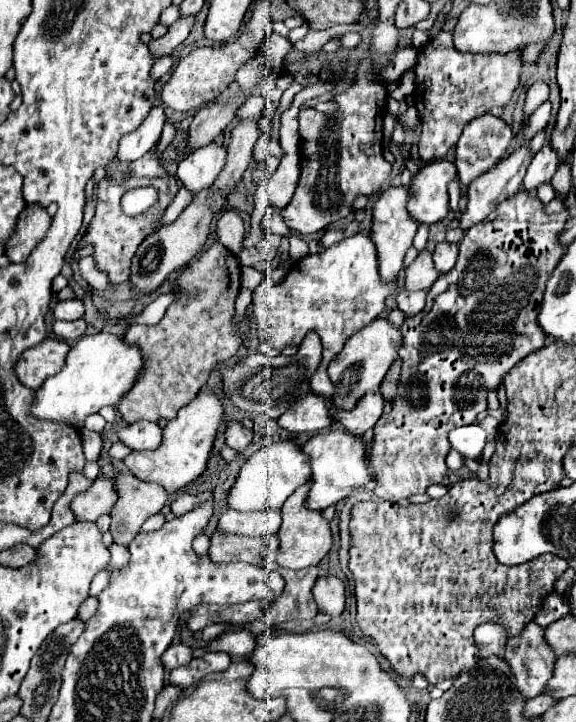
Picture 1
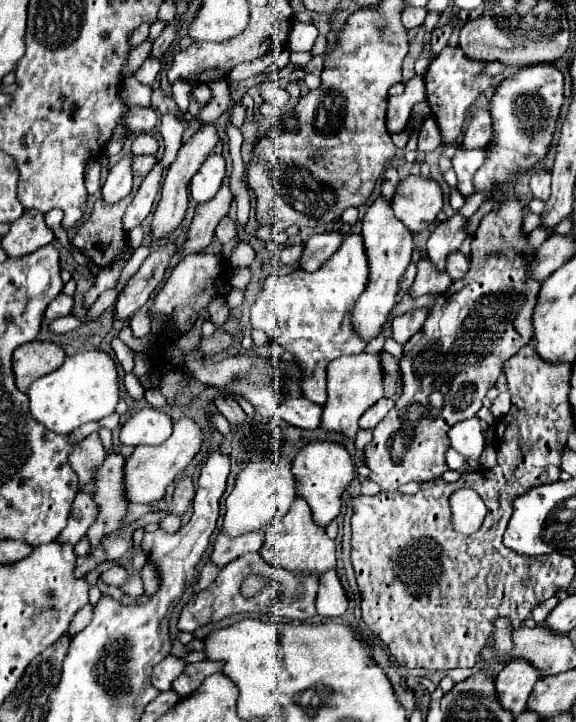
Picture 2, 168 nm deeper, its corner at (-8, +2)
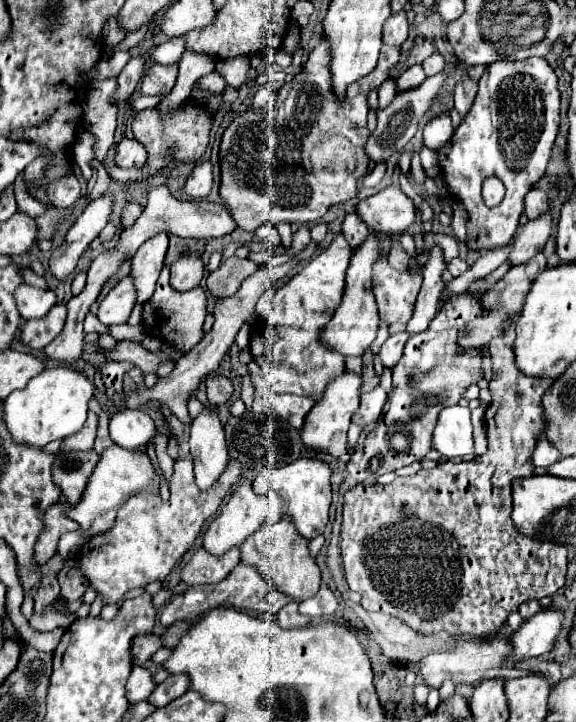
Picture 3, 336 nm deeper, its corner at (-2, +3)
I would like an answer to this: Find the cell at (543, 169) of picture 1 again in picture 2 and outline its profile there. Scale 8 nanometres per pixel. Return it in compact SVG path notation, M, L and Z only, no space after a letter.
M536 170L530 178L530 188L534 198L546 202L550 196L550 172L548 170Z

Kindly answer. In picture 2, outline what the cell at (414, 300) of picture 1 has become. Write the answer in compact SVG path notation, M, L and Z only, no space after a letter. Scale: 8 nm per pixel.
M412 310L402 316L396 316L392 322L392 338L398 344L406 344L410 340L410 336L414 336L422 328L426 314L428 314L426 310Z

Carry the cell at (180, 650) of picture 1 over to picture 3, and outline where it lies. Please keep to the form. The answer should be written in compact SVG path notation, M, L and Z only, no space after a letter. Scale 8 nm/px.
M134 665L132 669L132 675L126 683L126 695L132 703L140 703L140 701L146 701L152 691L156 689L156 681L154 681L154 675L146 669L146 667L140 667L140 665Z

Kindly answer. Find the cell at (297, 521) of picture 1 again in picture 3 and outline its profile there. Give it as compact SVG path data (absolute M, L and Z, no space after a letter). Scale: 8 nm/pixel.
M284 515L278 523L266 525L264 533L256 531L254 535L250 535L240 545L240 553L242 553L242 561L258 567L258 571L274 587L278 587L278 591L290 595L294 601L304 601L304 599L316 595L316 591L320 587L320 567L318 567L316 559L310 555L308 543L310 543L308 539L298 535L292 519Z

